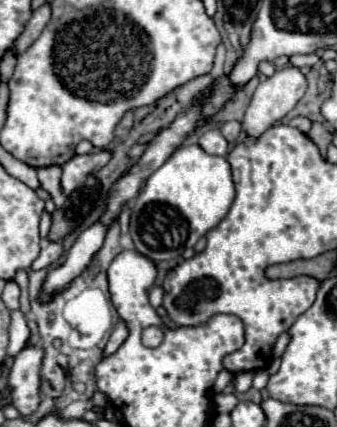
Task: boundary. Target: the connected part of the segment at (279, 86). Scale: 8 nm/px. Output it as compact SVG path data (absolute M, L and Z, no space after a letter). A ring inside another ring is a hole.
M282 68L274 76L260 82L244 114L244 134L252 138L262 136L298 104L304 92L306 78L298 68Z

